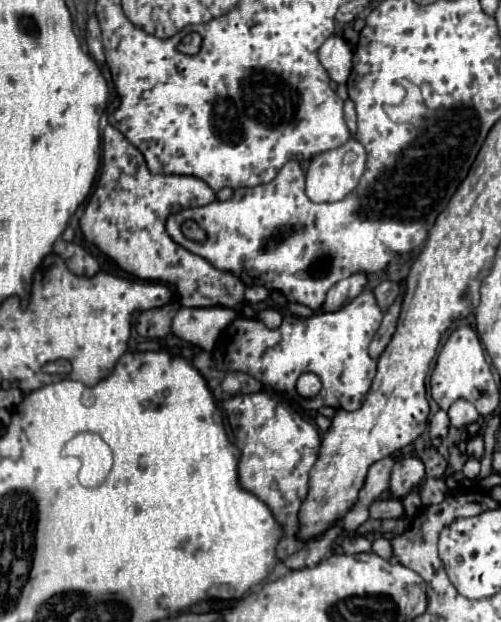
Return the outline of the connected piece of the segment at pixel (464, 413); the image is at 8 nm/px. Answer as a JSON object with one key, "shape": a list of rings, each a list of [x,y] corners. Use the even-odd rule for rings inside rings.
{"shape":[[[458,399],[450,409],[448,409],[448,419],[450,419],[450,425],[452,427],[466,427],[474,421],[478,421],[478,411],[476,407],[466,401],[466,399]]]}

